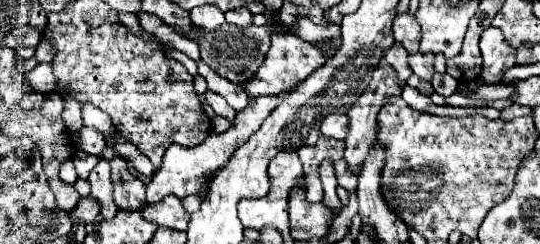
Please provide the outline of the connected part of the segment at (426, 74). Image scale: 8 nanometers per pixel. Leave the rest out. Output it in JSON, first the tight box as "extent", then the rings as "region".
{"extent":[410,54,434,80],"region":[[[410,54],[410,68],[422,80],[432,80],[434,74],[434,54]]]}

